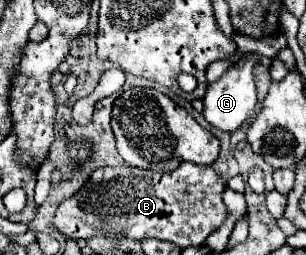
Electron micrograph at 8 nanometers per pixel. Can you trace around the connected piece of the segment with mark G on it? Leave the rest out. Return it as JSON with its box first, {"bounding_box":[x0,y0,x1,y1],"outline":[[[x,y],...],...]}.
{"bounding_box":[203,55,271,131],"outline":[[[247,55],[243,57],[239,63],[231,65],[215,83],[211,83],[207,87],[207,93],[203,97],[203,117],[209,125],[213,125],[215,129],[221,131],[235,131],[239,129],[245,121],[249,121],[255,115],[255,105],[257,105],[257,91],[255,91],[255,83],[253,83],[253,67],[255,65],[271,65],[271,59],[261,55]]]}

